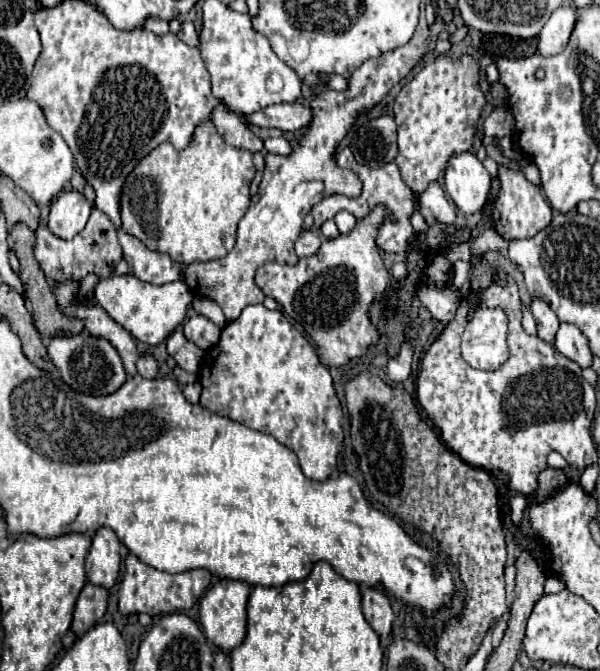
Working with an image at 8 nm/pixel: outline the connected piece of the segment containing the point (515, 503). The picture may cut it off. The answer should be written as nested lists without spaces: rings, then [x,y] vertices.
[[[508,496],[506,498],[506,506],[510,510],[510,516],[512,516],[512,522],[518,526],[522,522],[522,516],[524,516],[524,510],[528,506],[526,498],[524,496]]]

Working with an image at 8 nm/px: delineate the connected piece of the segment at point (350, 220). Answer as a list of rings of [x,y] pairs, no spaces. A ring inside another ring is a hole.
[[[338,212],[334,220],[336,220],[336,226],[338,226],[340,234],[346,234],[348,230],[354,228],[354,216],[350,212]]]

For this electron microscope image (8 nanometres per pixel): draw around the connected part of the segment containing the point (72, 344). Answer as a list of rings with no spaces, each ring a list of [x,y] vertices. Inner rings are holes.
[[[86,330],[76,336],[52,338],[48,346],[48,356],[60,370],[62,380],[70,384],[74,390],[84,392],[84,394],[106,396],[106,394],[116,392],[126,380],[126,372],[124,372],[124,366],[122,366],[122,360],[116,348],[112,348],[112,344],[104,338],[90,336]]]

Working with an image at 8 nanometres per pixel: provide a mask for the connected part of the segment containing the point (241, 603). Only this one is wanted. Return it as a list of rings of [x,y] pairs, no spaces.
[[[220,580],[216,582],[200,600],[200,622],[208,642],[224,652],[230,652],[242,644],[246,636],[246,604],[250,596],[250,586],[240,580]]]

